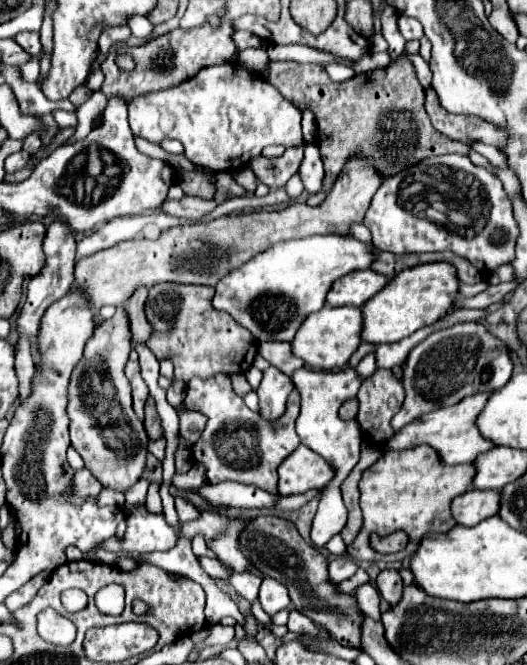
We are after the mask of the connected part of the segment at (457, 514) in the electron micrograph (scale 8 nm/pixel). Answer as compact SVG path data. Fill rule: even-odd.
M470 489L452 501L452 515L458 525L472 527L472 525L496 515L498 501L500 501L498 491Z

